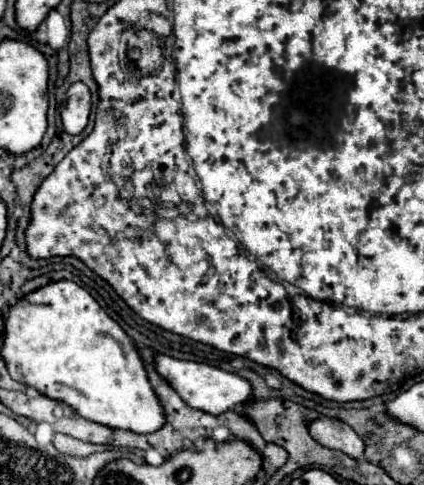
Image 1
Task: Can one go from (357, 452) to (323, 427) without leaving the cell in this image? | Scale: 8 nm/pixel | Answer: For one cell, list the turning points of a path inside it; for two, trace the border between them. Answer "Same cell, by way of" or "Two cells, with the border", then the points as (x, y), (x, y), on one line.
Same cell, by way of (343, 436)

